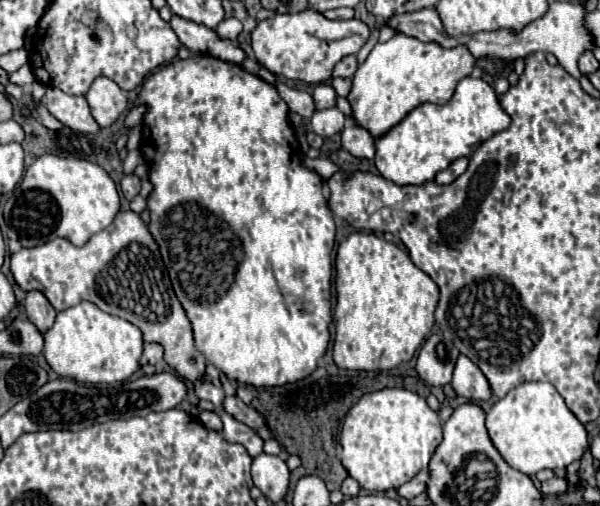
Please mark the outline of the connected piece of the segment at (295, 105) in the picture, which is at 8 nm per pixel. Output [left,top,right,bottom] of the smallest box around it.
[276,83,314,121]

